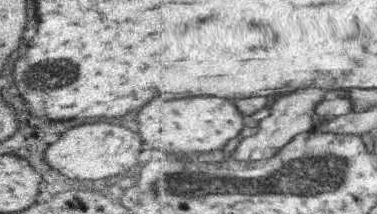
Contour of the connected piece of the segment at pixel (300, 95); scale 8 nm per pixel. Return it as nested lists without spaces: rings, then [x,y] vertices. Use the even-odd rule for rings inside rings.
[[[307,87],[307,89],[295,91],[287,97],[279,97],[271,104],[270,115],[259,121],[258,132],[253,135],[244,134],[243,139],[235,148],[232,160],[242,162],[272,158],[280,152],[281,148],[292,143],[297,136],[314,131],[316,126],[313,122],[313,115],[315,115],[318,105],[327,97],[327,90],[327,88]]]

